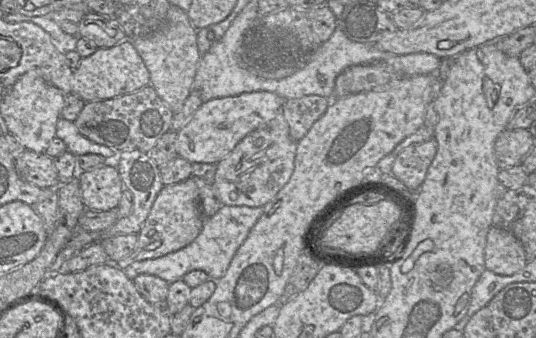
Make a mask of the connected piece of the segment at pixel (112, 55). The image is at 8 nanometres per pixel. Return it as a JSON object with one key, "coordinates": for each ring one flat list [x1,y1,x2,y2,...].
{"coordinates":[[126,39,109,48,98,48,92,55,82,58,73,71,71,94,87,103,133,93,148,85,149,71,131,40]]}

